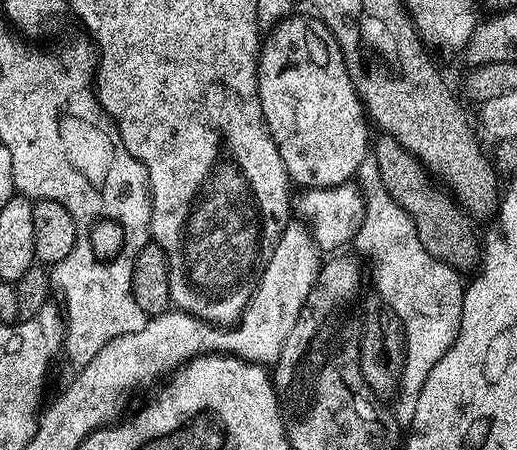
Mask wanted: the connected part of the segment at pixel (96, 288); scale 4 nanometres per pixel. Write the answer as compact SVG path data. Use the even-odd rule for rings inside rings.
M121 258L121 266L115 266L111 260L101 260L89 274L77 274L77 278L97 278L97 282L73 282L73 286L69 286L69 297L63 300L63 314L67 319L63 354L69 357L73 368L91 364L99 348L119 336L127 336L127 332L139 332L139 328L145 326L147 315L135 304L131 292L132 271L129 258Z

